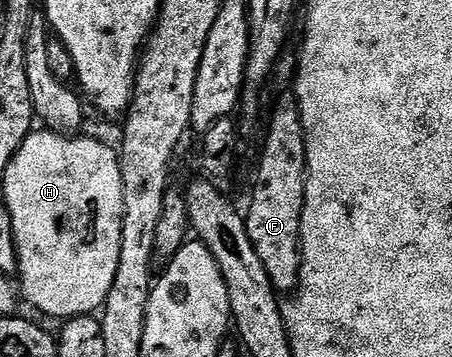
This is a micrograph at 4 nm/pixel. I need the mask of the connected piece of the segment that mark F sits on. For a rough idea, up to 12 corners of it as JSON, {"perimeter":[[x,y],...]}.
{"perimeter":[[281,99],[257,163],[247,237],[273,290],[301,282],[305,130]]}

